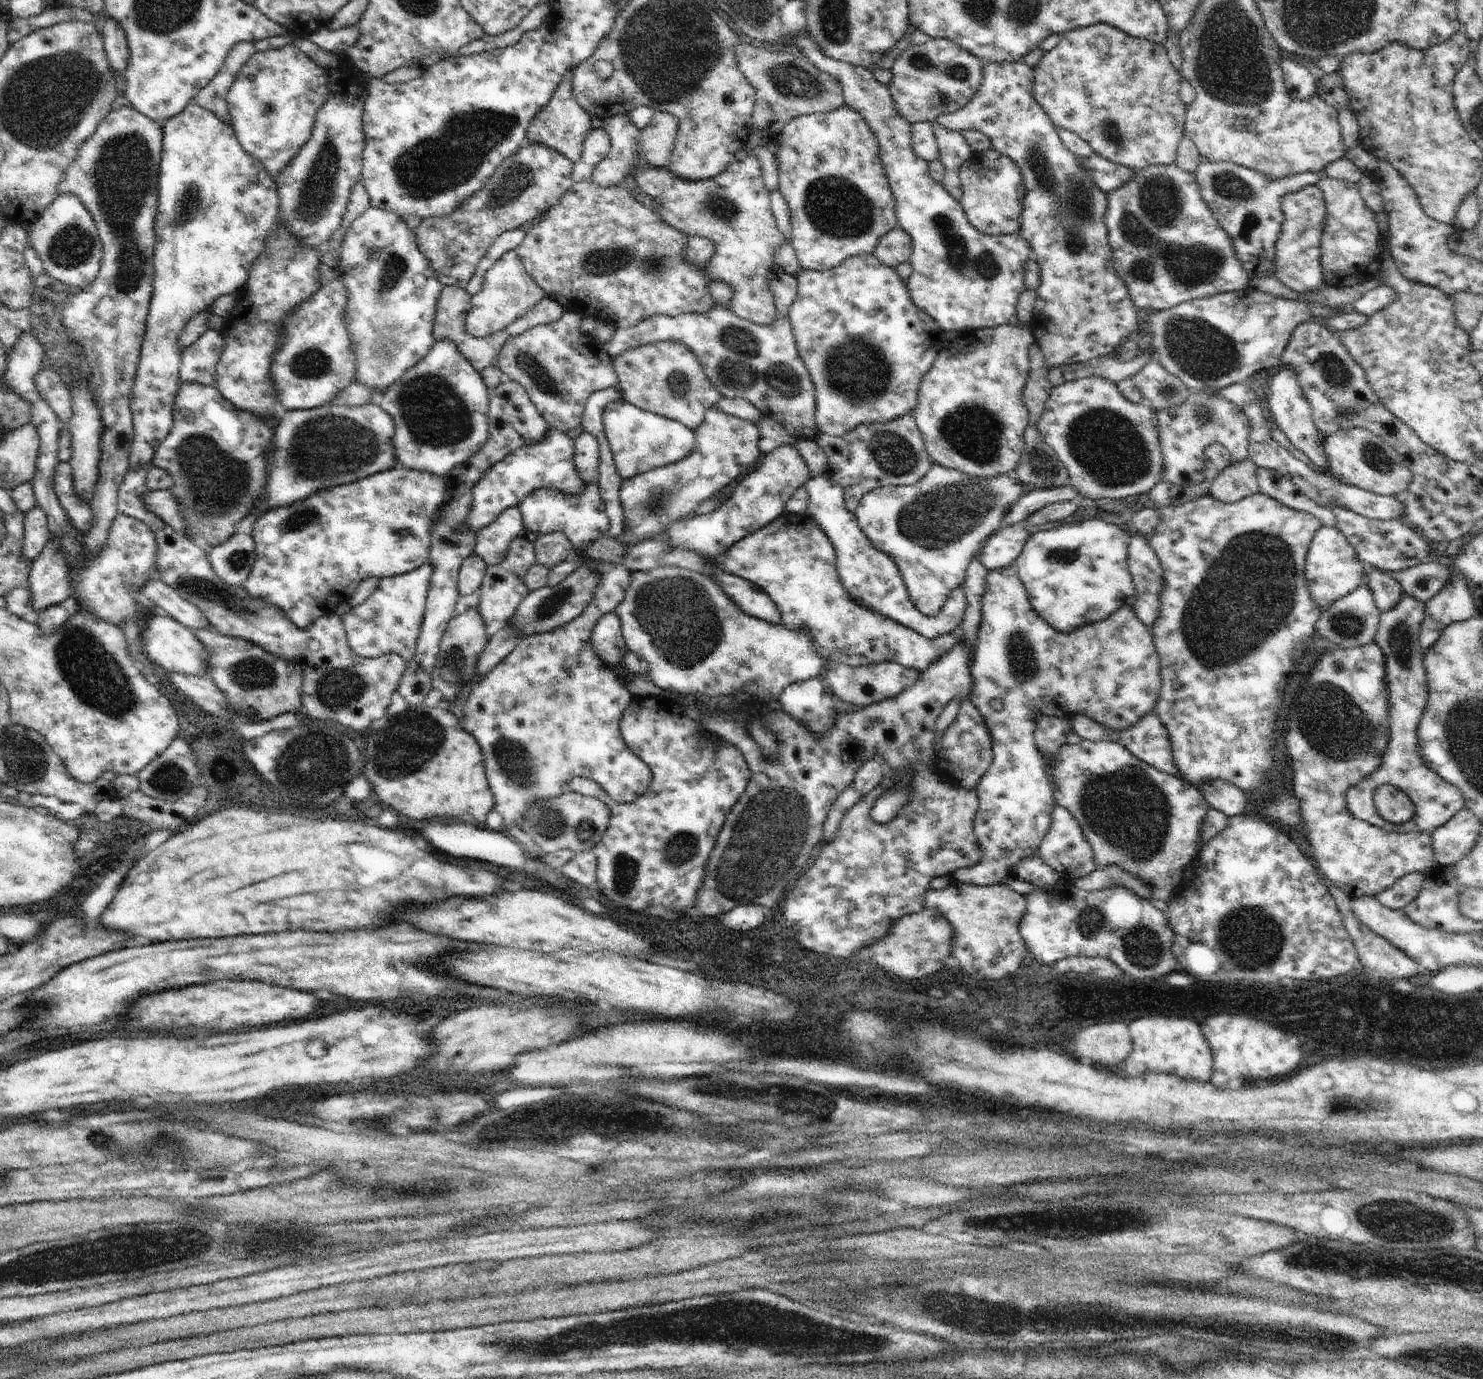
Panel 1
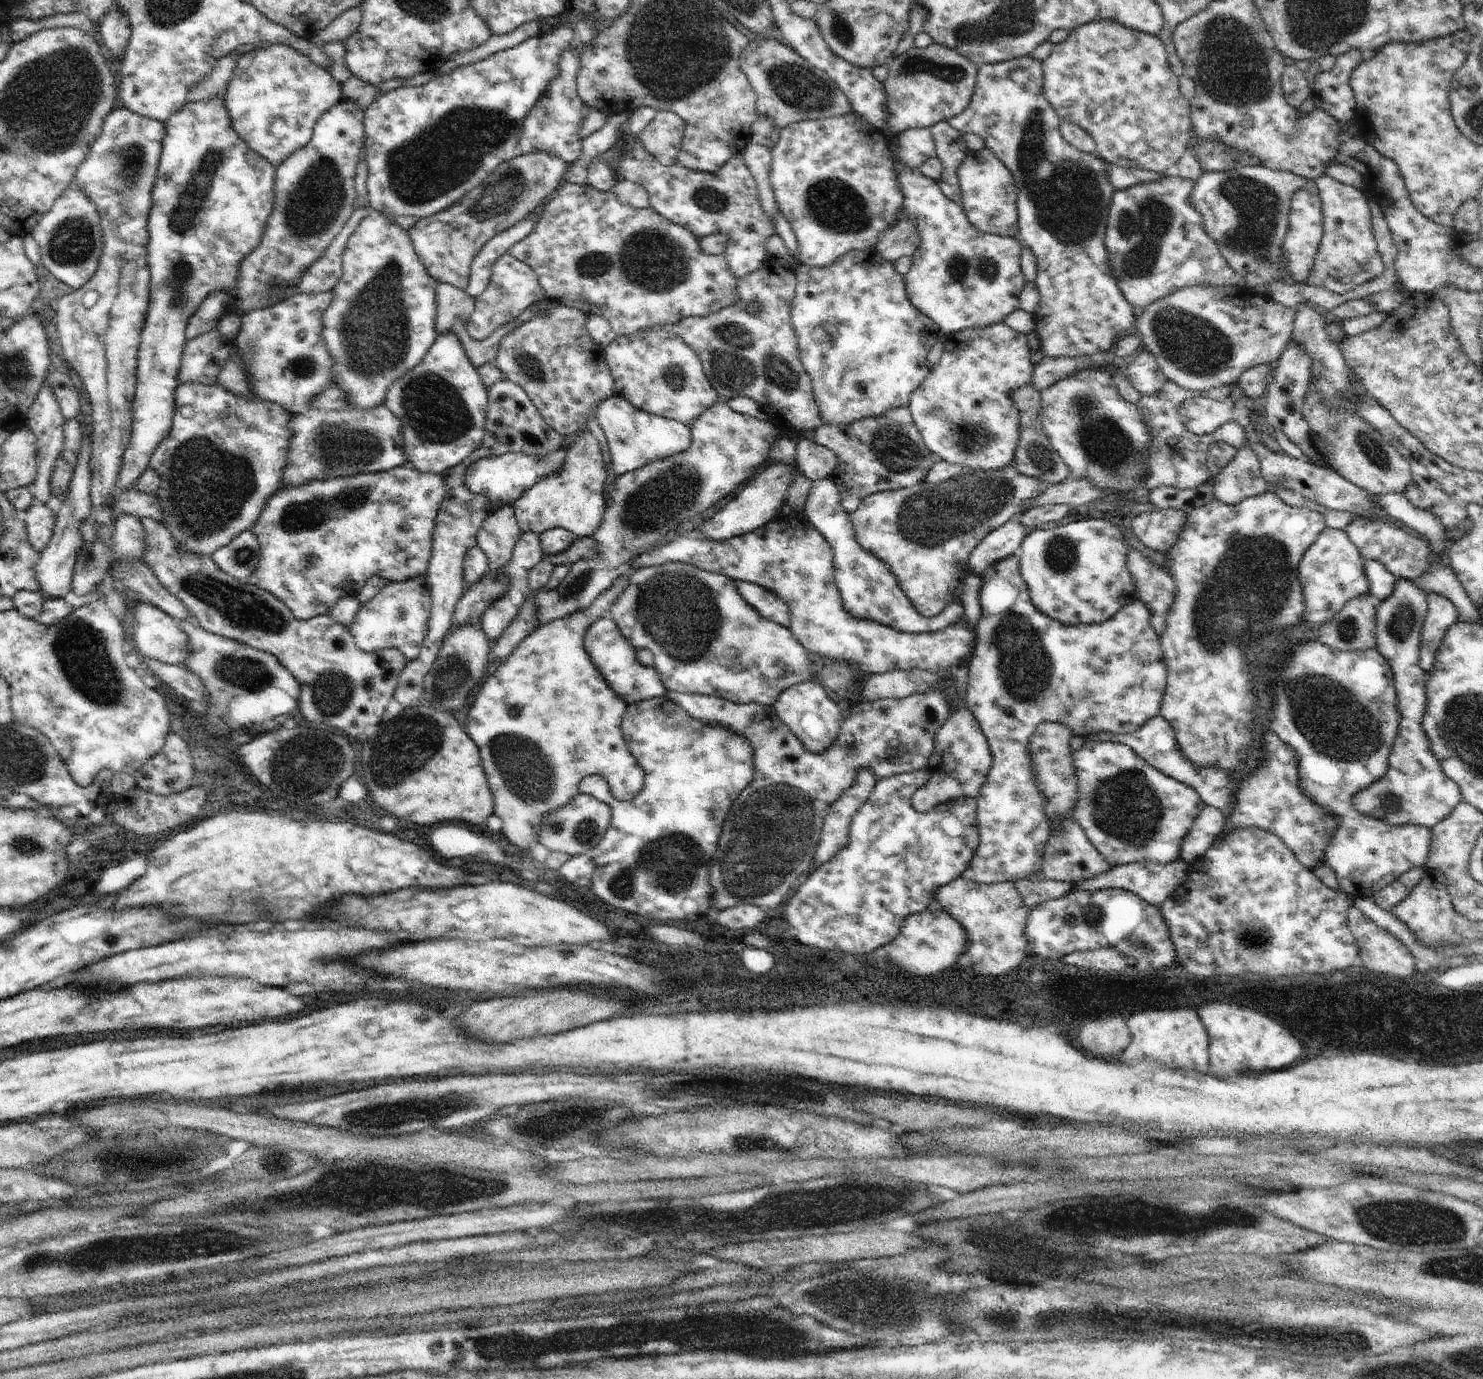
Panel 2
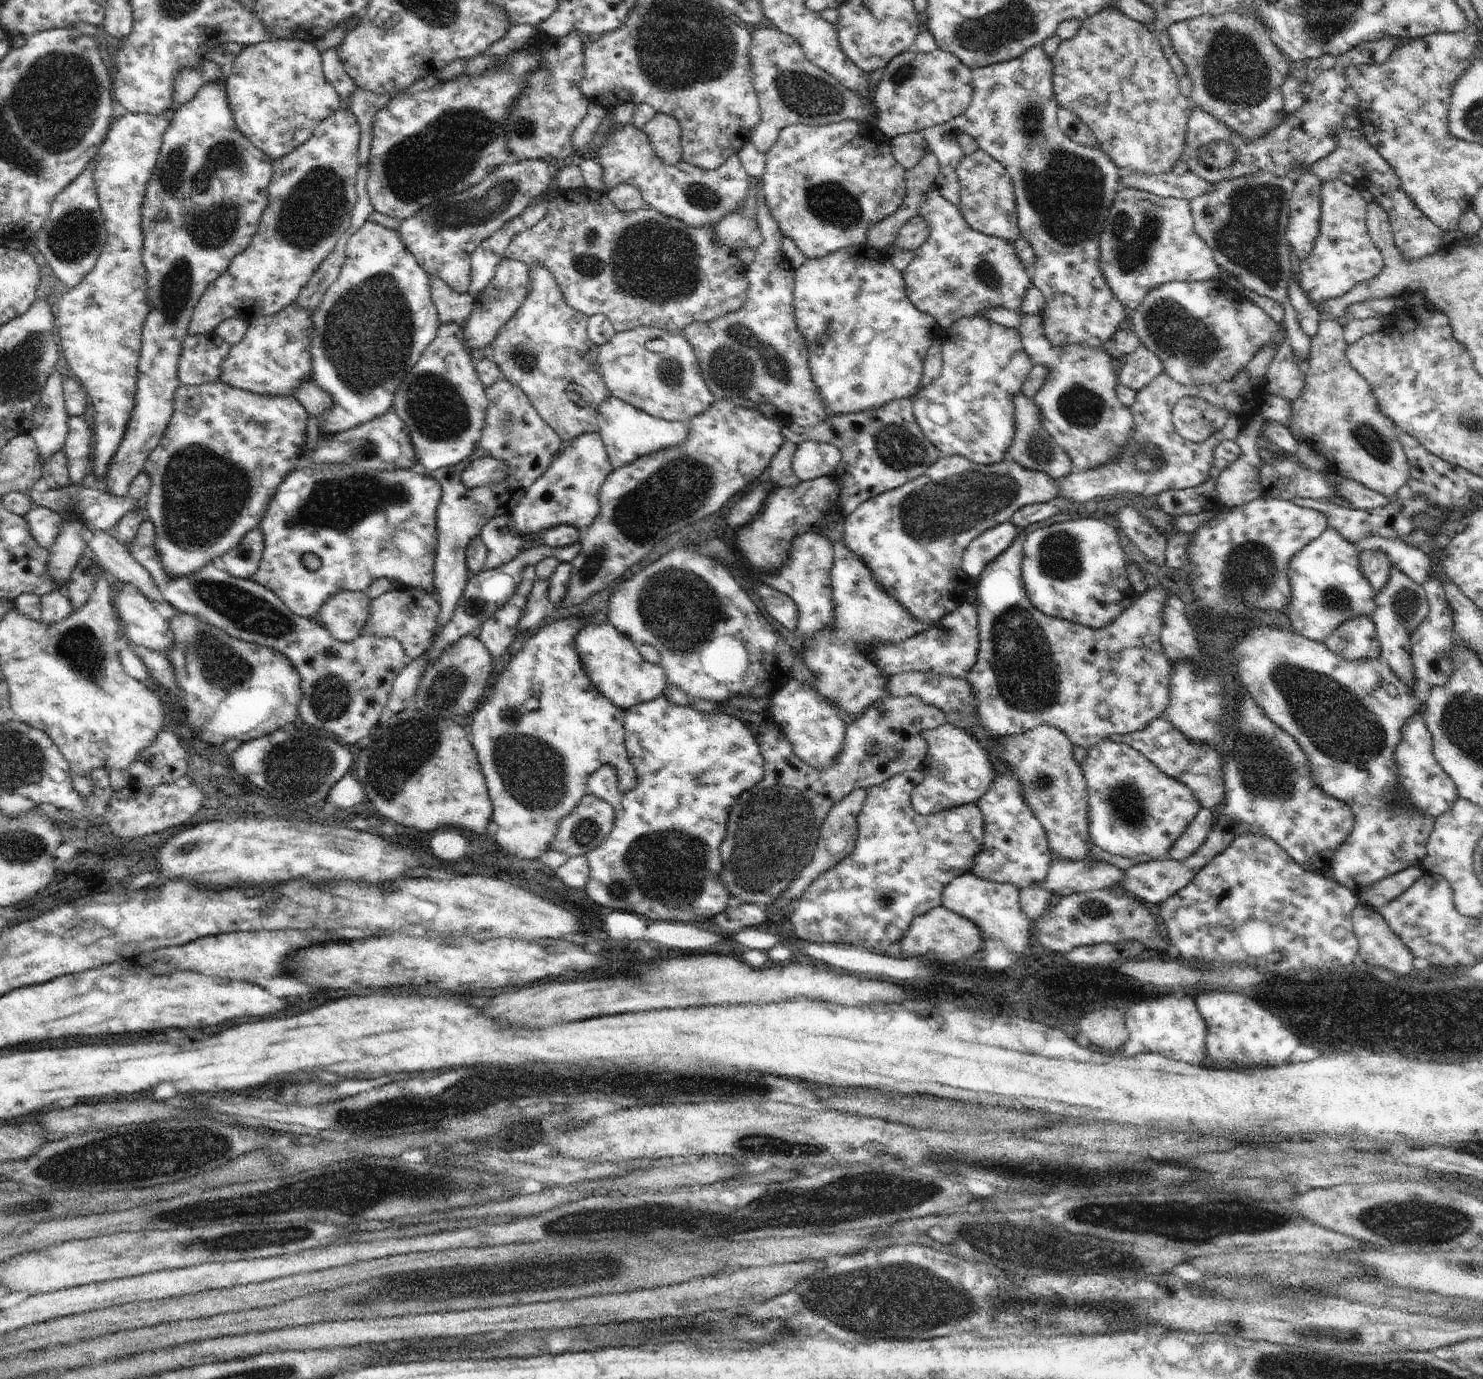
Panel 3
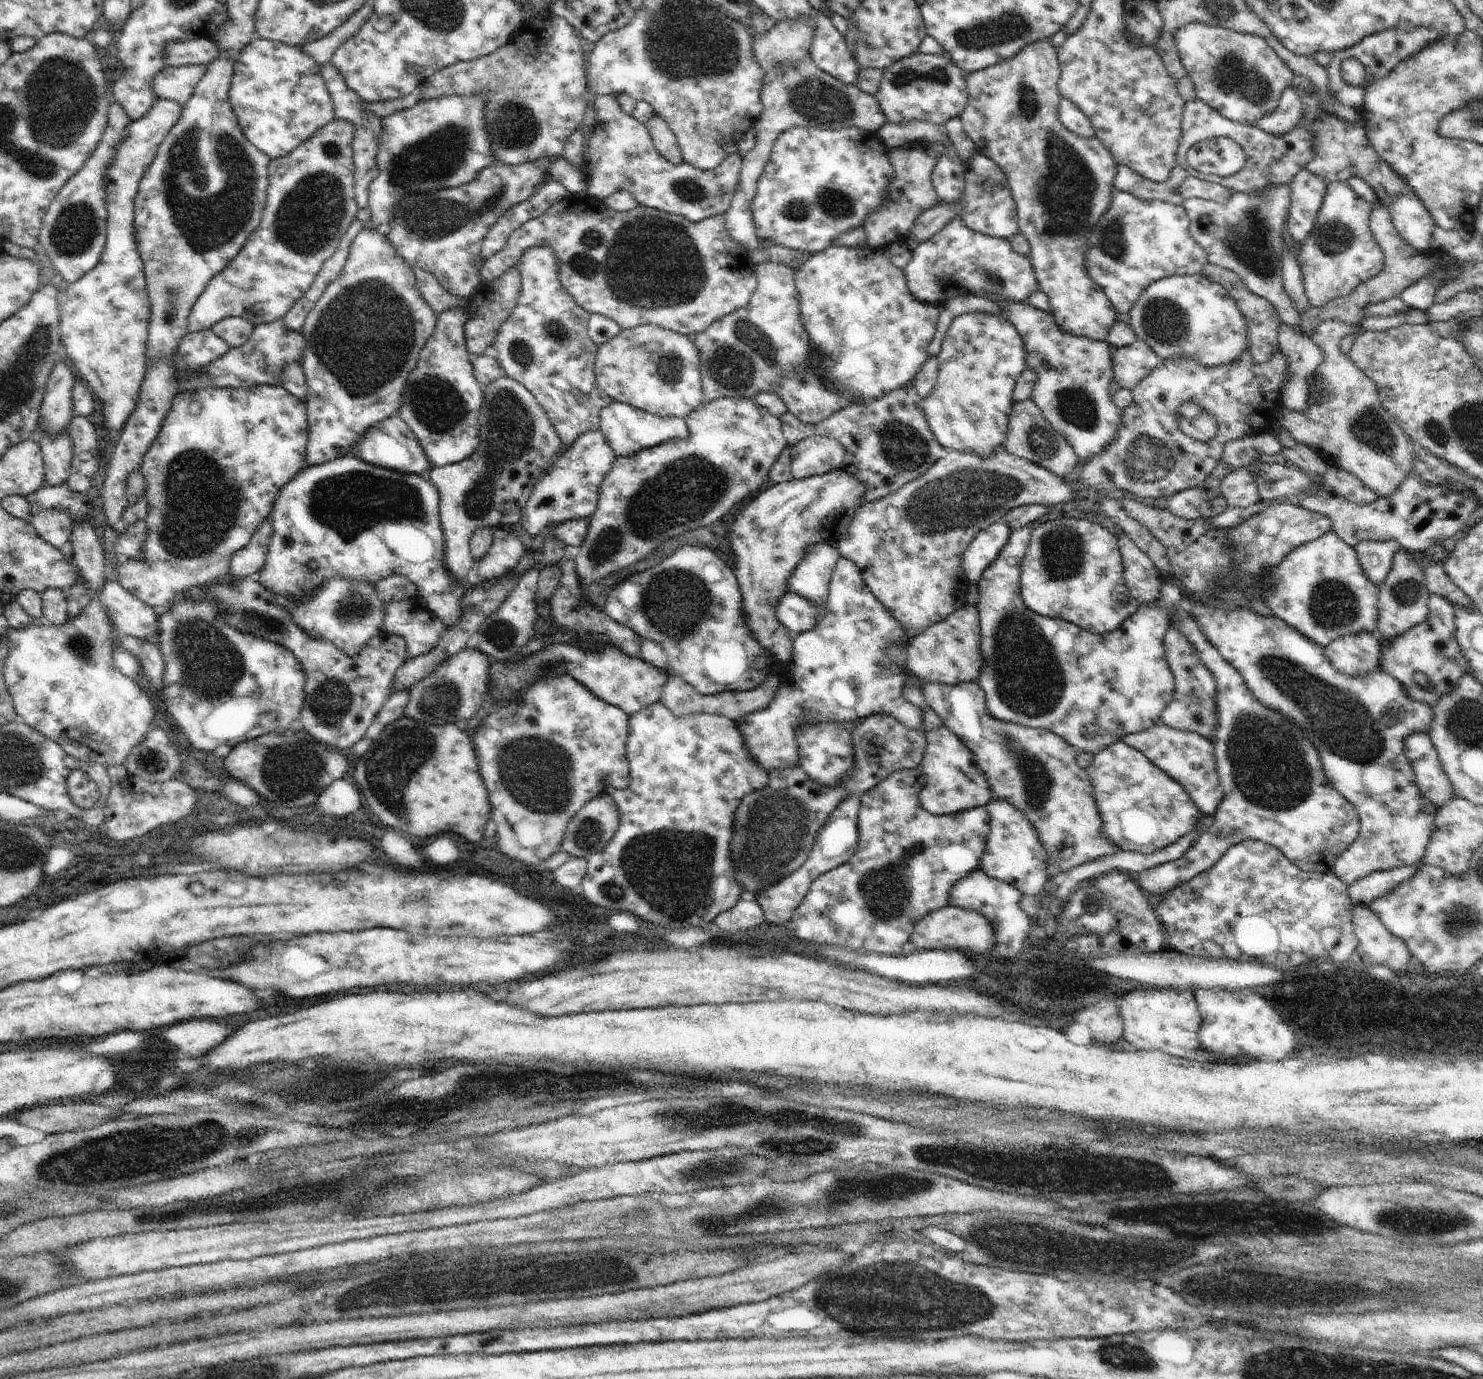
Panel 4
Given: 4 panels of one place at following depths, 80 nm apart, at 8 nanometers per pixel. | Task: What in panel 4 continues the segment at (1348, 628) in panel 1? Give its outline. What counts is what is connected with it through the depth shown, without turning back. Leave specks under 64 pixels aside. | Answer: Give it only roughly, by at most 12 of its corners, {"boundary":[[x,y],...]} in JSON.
{"boundary":[[1360,632],[1336,638],[1326,658],[1346,676],[1379,669],[1381,640]]}

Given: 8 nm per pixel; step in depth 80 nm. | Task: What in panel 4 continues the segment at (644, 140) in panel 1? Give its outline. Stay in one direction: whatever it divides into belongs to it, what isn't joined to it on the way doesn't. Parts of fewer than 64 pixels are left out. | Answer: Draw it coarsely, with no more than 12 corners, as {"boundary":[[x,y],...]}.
{"boundary":[[653,115],[645,124],[656,151],[671,164],[683,163],[668,122]]}

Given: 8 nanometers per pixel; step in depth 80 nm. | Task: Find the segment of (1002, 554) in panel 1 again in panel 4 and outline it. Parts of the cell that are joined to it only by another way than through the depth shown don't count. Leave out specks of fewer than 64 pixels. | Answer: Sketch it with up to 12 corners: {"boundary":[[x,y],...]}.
{"boundary":[[1001,519],[970,542],[961,559],[969,585],[978,583],[1012,536]]}

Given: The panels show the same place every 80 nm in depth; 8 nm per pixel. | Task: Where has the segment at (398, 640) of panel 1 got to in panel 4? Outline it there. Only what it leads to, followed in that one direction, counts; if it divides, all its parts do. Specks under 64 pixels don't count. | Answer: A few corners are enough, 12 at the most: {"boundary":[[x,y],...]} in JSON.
{"boundary":[[420,596],[386,600],[384,633],[407,659],[428,654],[447,630]]}

